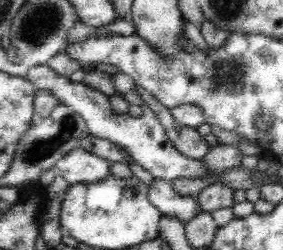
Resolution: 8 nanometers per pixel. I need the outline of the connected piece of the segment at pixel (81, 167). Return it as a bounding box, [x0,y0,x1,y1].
[53,146,109,185]

